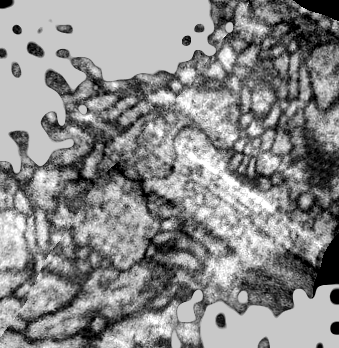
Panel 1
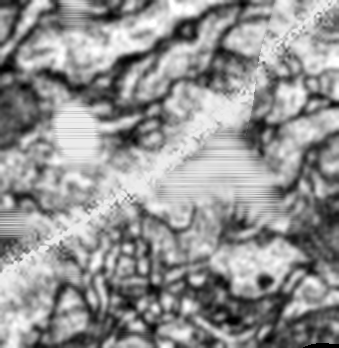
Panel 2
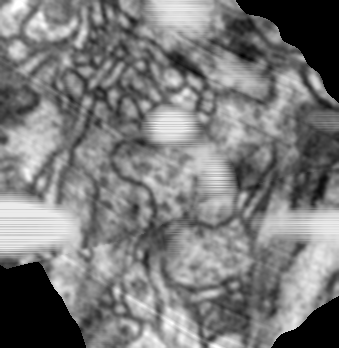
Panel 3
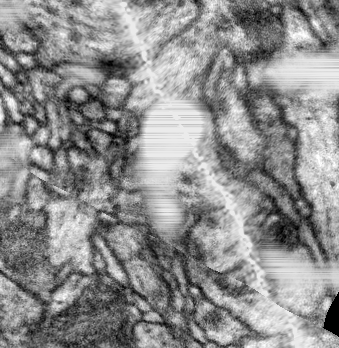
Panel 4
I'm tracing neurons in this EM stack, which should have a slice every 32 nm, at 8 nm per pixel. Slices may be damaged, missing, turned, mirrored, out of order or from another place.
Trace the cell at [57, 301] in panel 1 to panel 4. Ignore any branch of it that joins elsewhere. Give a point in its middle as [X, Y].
[301, 288]

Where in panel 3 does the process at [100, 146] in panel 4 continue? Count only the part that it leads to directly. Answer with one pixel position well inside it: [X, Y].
[128, 111]

